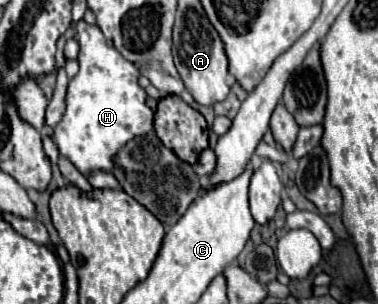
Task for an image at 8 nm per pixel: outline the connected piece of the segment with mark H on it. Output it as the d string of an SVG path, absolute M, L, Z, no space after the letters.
M81 20L77 24L79 36L79 72L69 80L67 110L53 130L53 142L59 154L73 162L73 166L89 178L93 172L111 172L115 156L133 138L145 136L153 130L153 110L147 106L147 94L139 86L139 70L125 60L115 48L107 46L105 36L97 26Z

